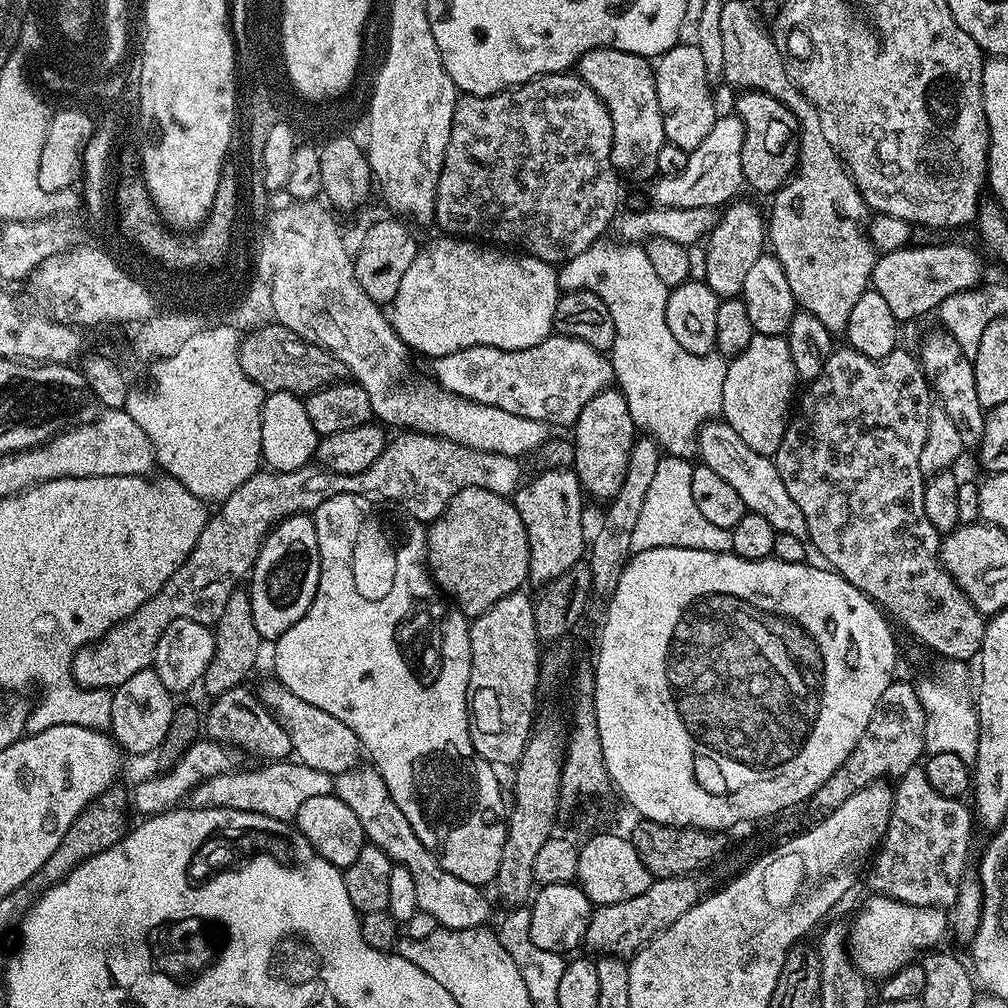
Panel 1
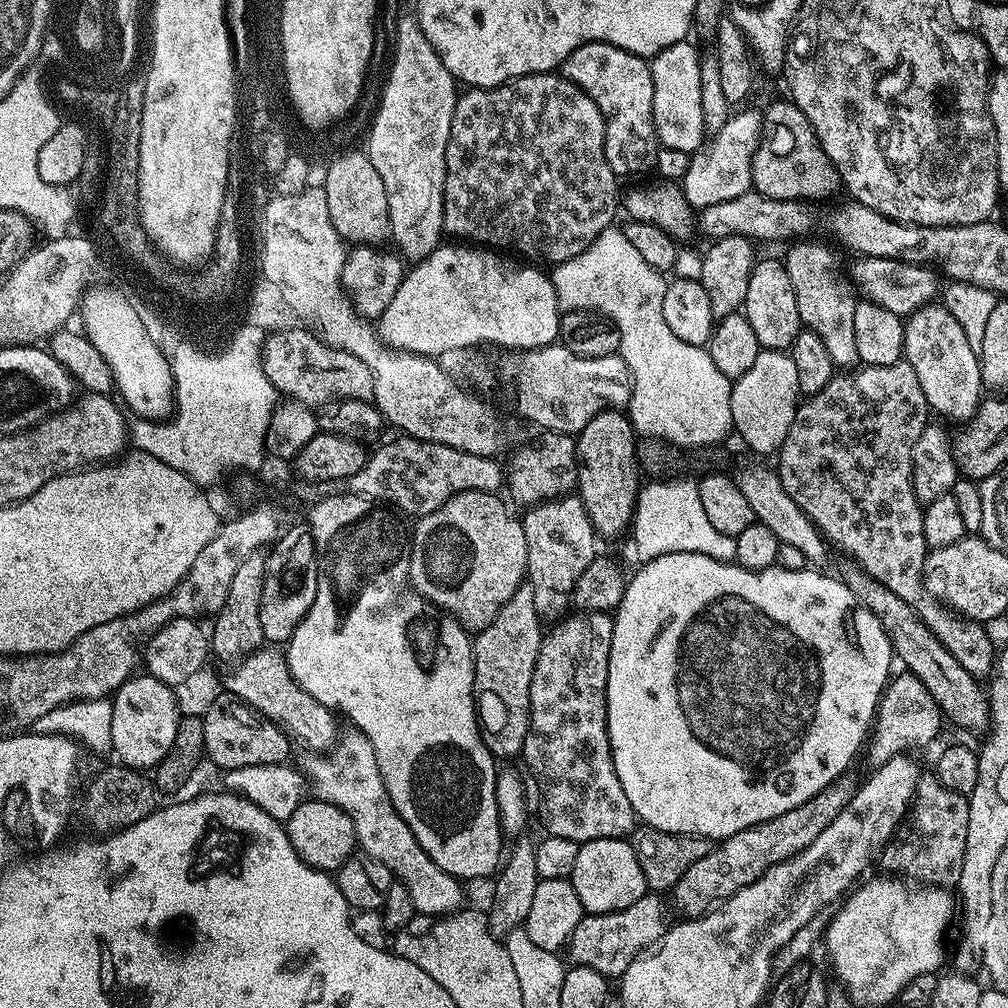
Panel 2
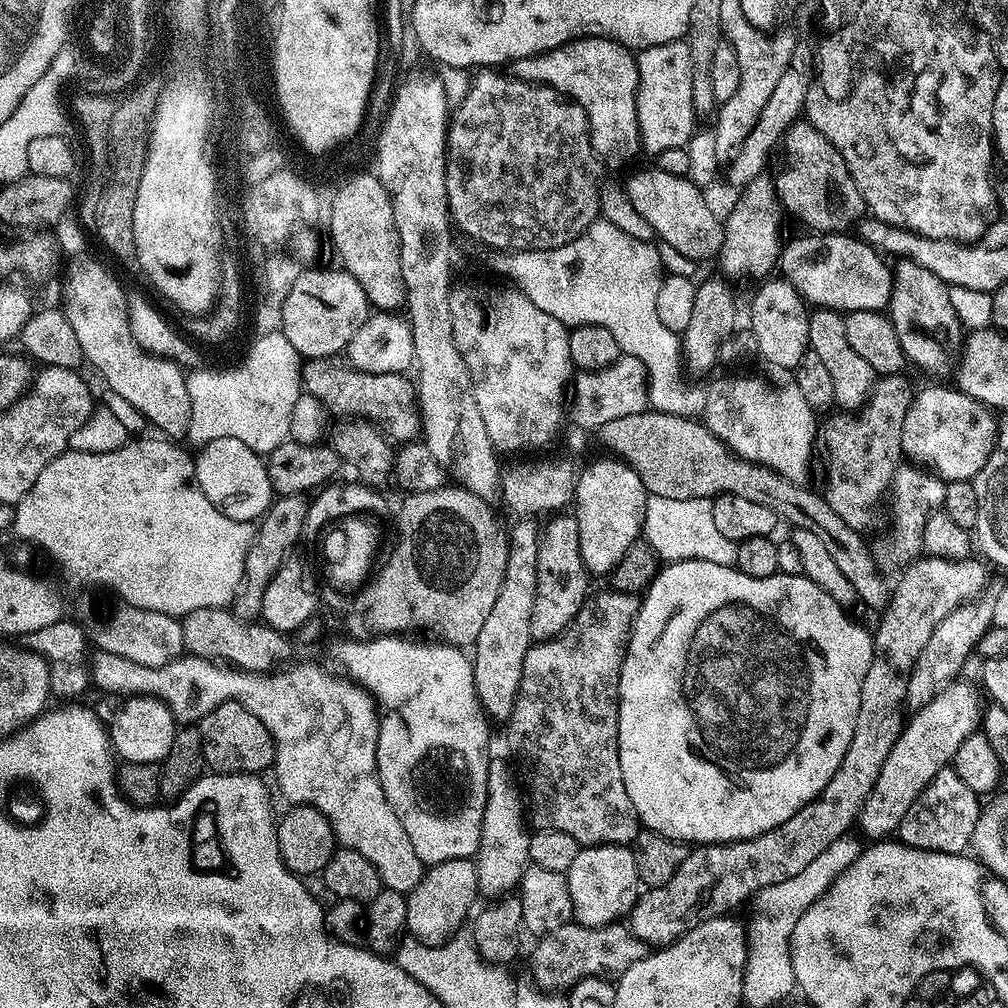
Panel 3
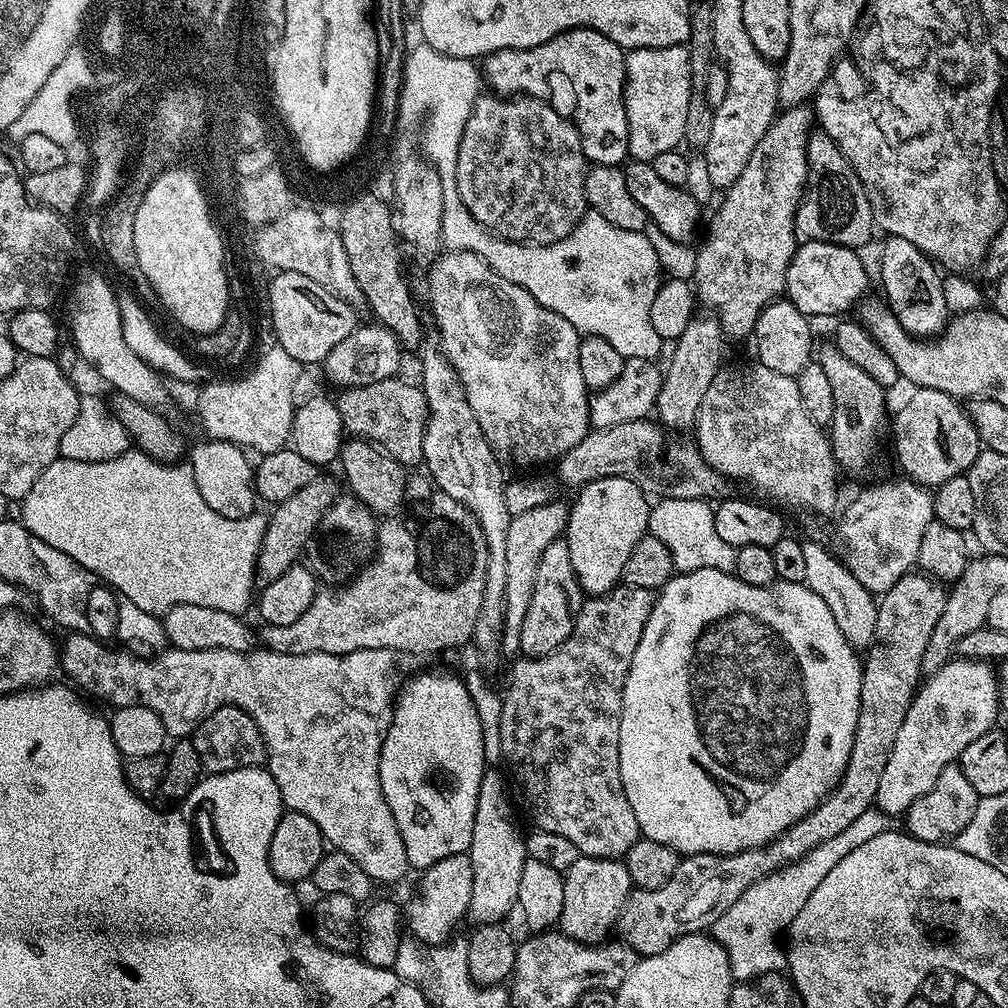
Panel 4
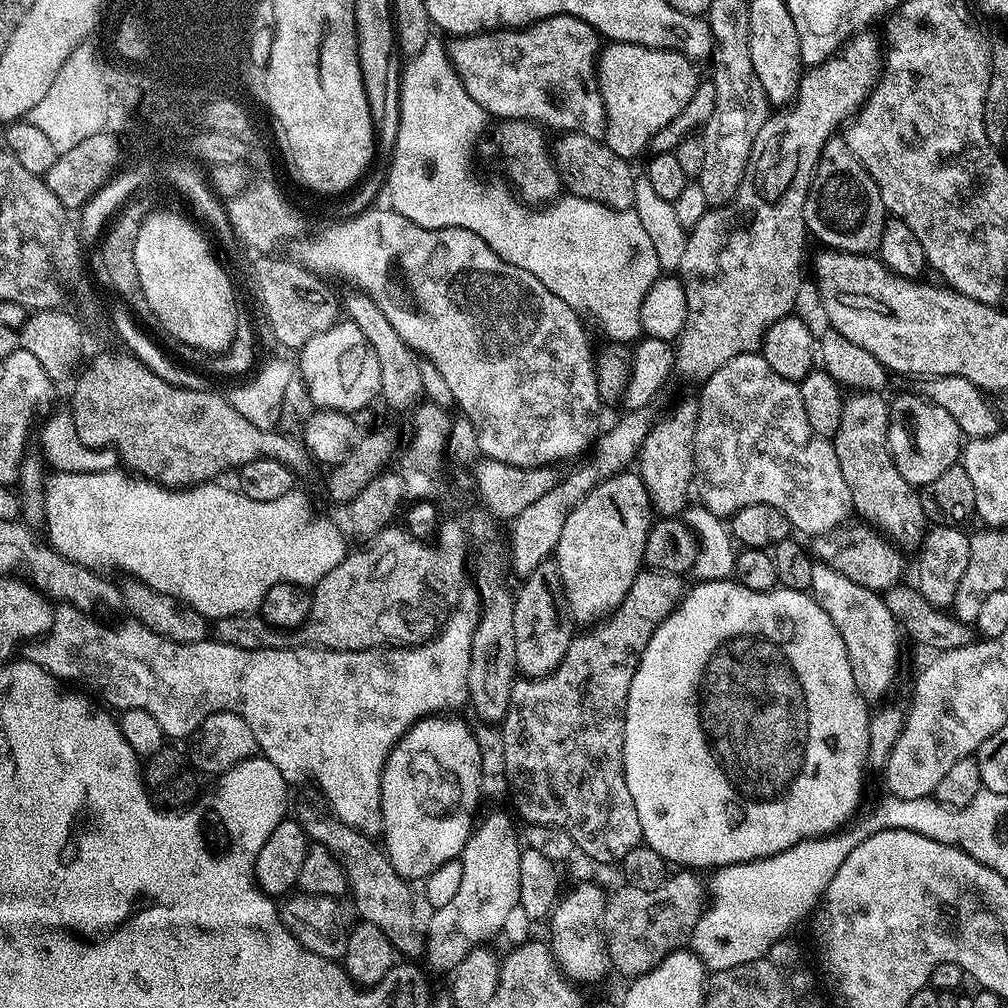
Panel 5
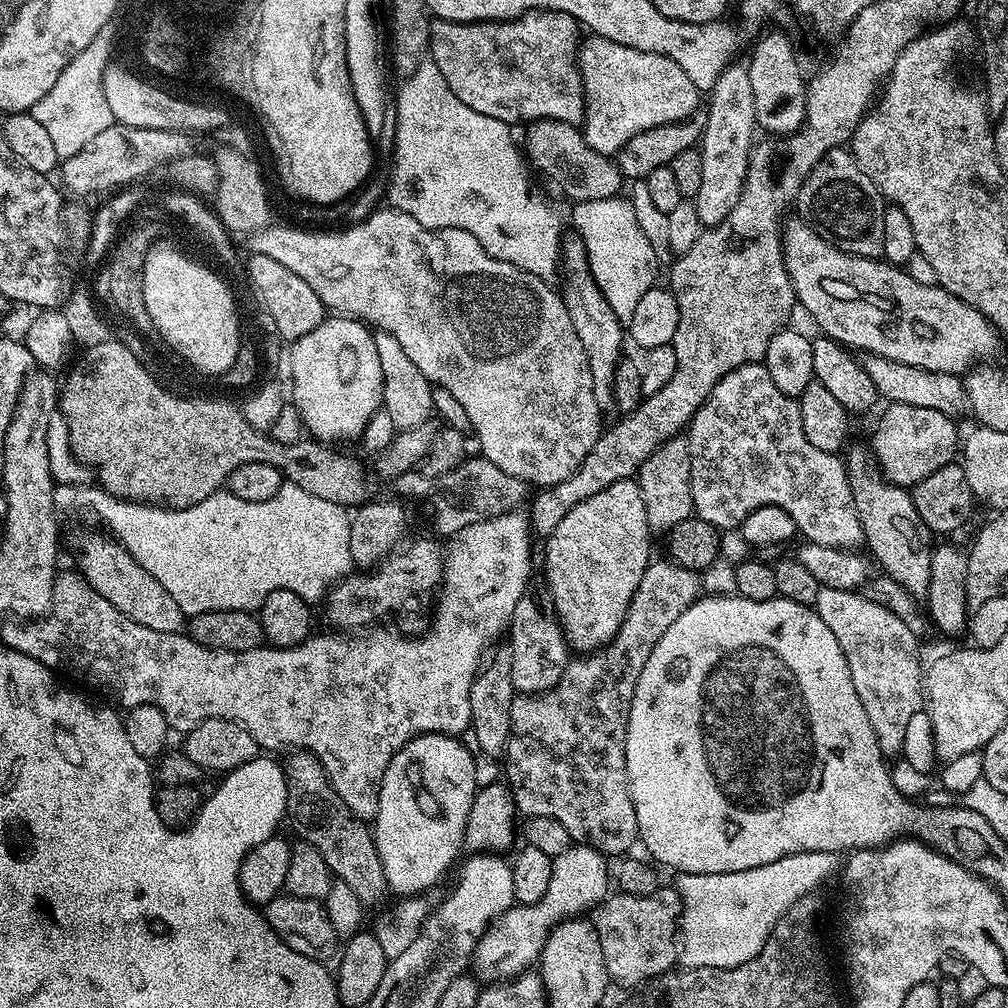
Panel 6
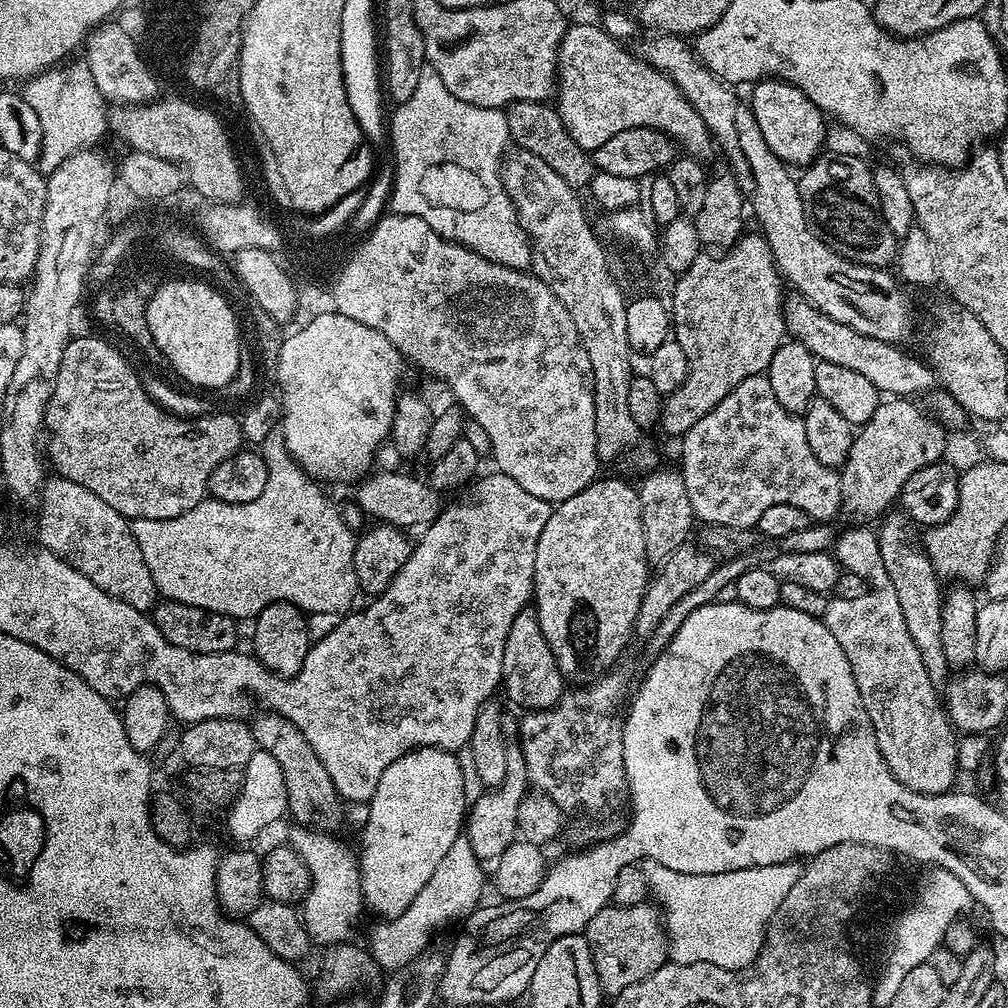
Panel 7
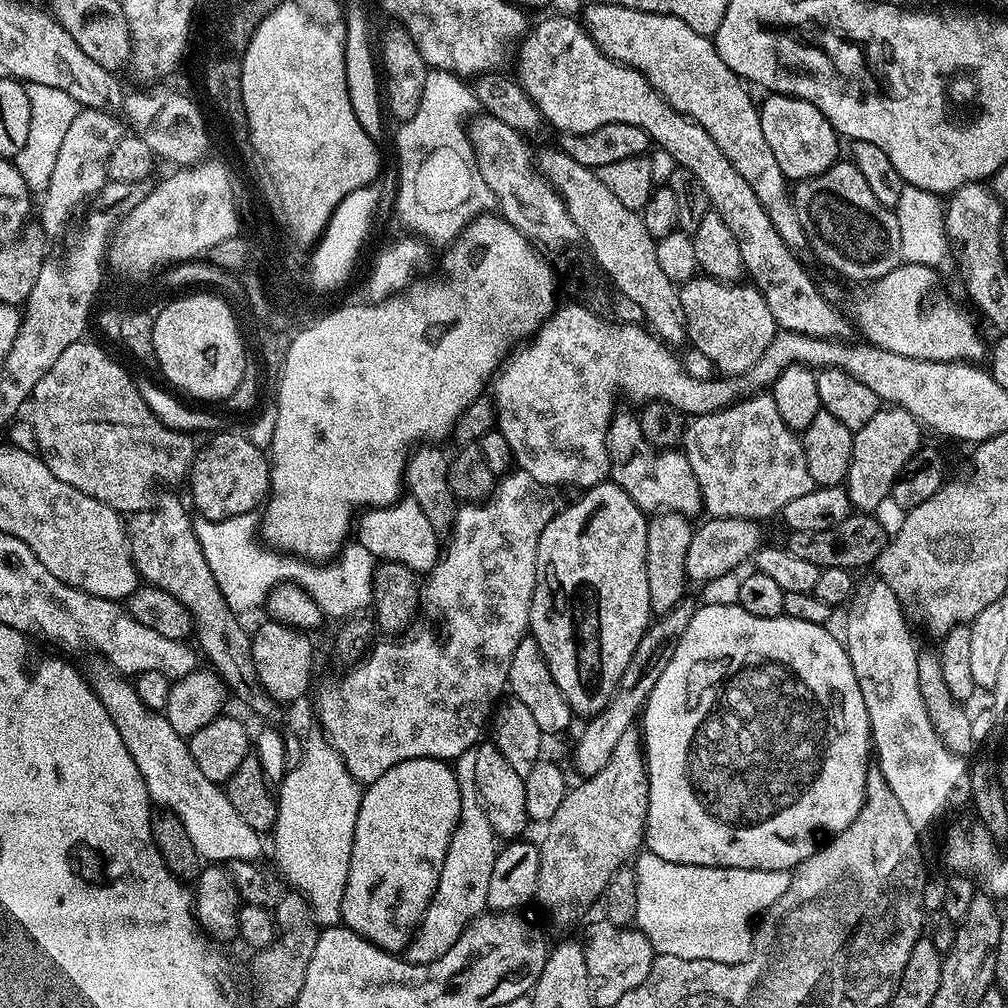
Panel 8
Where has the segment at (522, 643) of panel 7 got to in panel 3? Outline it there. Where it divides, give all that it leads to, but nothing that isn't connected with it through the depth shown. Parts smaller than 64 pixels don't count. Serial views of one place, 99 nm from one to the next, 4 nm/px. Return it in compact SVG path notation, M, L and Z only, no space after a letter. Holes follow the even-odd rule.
M556 514L539 533L538 586L534 594L534 614L530 614L530 634L533 641L555 640L576 620L585 600L589 599L590 573L584 565L584 555L578 542L578 522L575 515Z

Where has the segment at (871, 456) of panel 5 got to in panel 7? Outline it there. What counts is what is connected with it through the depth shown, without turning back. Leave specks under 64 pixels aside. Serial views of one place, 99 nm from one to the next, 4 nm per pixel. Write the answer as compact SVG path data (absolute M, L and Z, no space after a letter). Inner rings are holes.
M889 511L879 524L882 562L886 566L886 574L890 574L894 594L898 594L898 606L902 610L902 618L906 618L906 631L910 633L910 638L914 638L914 646L922 657L922 666L926 666L926 674L930 674L930 682L937 690L943 689L950 679L950 669L946 662L946 650L942 647L944 592L940 588L941 577L936 575L926 554L917 525L903 511Z

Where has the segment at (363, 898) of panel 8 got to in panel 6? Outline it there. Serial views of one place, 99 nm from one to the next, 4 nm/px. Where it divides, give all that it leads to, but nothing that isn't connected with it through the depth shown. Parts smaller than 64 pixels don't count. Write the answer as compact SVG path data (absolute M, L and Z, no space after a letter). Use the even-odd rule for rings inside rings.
M441 732L415 736L398 750L398 754L394 754L390 766L386 766L386 774L382 774L374 835L386 882L395 895L397 892L397 897L415 897L427 893L427 888L434 887L447 874L452 860L461 859L466 818L478 789L475 782L477 757L473 749L468 749L462 741L454 736L443 736Z

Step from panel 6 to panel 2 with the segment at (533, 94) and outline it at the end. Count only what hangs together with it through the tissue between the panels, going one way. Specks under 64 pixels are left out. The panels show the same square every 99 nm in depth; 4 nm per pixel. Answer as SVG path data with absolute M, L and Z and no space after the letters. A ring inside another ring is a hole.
M583 44L564 60L562 74L589 96L604 115L606 162L617 177L651 173L658 141L654 130L654 78L649 61L613 44Z

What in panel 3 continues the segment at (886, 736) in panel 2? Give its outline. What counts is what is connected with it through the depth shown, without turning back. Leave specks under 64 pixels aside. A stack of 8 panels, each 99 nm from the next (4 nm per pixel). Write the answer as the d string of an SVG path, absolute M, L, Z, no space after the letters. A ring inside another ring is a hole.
M969 602L956 608L930 634L930 639L926 641L926 646L922 646L922 654L914 662L912 672L908 676L908 696L906 704L909 709L915 710L926 706L940 693L944 685L953 683L956 676L964 668L964 663L968 660L971 652L977 651L980 639L993 627L992 619L994 610L987 603Z

